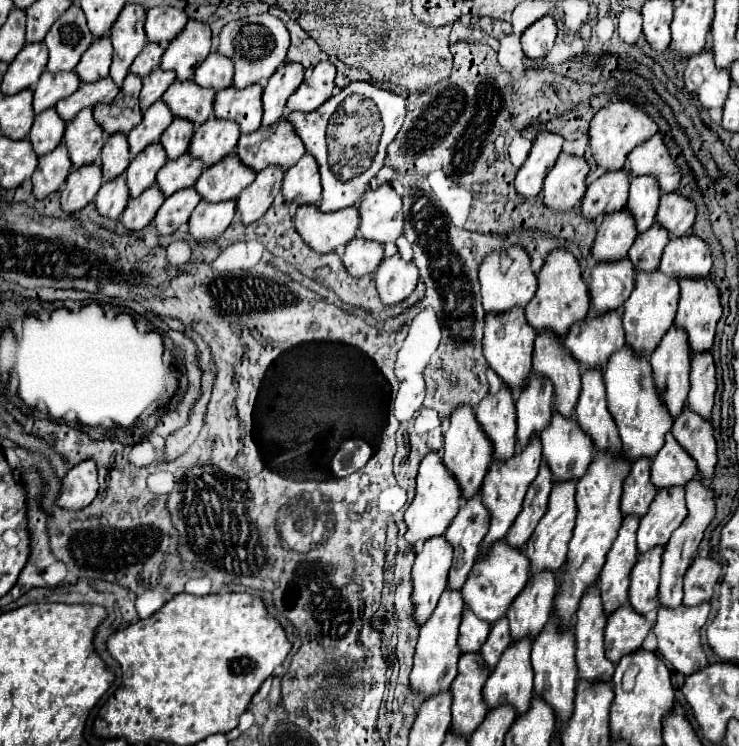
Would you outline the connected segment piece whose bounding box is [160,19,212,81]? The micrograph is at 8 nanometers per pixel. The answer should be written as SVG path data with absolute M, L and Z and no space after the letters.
M188 19L182 33L176 35L176 39L172 39L168 49L164 51L160 67L164 67L166 71L176 71L180 81L192 79L196 67L210 53L210 39L212 31L208 25L196 19Z

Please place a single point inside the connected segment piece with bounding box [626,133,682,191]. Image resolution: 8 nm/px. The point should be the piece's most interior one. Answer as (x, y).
(651, 157)

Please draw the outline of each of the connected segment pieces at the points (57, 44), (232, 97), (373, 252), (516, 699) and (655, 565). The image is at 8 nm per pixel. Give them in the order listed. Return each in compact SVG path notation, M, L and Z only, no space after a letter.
M72 5L64 15L56 19L46 35L46 45L50 49L50 59L46 69L56 71L74 71L82 53L92 43L92 33L88 31L84 11L78 5Z
M260 83L236 89L226 87L216 93L214 115L218 119L236 119L242 133L256 131L262 121L262 87Z
M354 237L352 241L348 241L348 245L344 247L344 267L348 269L350 275L368 275L374 273L376 267L380 265L384 257L384 249L378 241L368 241L364 237Z
M520 639L520 643L510 643L506 647L484 687L484 699L490 709L508 703L514 705L516 715L528 711L532 701L530 651L532 639Z
M652 547L652 551L638 555L638 561L630 571L628 601L642 615L646 615L652 609L658 609L662 553L664 553L664 547Z

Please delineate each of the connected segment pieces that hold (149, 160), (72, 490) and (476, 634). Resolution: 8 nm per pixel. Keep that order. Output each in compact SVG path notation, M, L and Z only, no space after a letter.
M152 143L144 151L140 151L140 155L136 155L126 169L130 195L136 197L148 185L152 185L156 181L156 173L160 171L160 167L166 161L168 161L168 157L166 157L166 151L160 143Z
M82 461L62 479L62 495L58 505L64 509L84 509L98 493L96 461Z
M464 611L462 615L462 625L460 625L460 649L462 653L468 653L468 651L480 651L480 647L484 645L486 637L490 633L490 627L486 621L478 619L472 611Z

